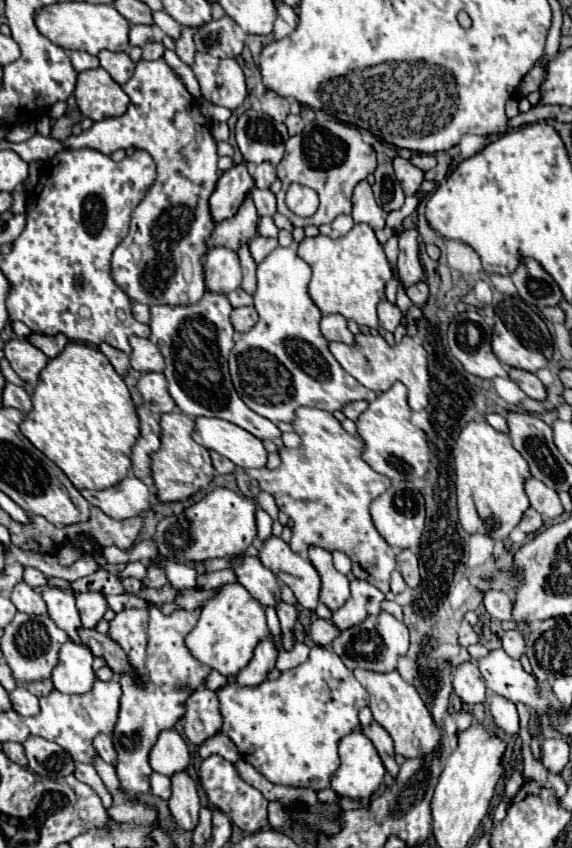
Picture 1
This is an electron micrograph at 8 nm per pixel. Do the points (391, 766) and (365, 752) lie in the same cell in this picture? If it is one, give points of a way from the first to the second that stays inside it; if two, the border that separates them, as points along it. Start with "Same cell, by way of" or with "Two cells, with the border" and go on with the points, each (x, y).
Two cells, with the border (360, 728), (363, 735), (368, 737), (375, 746), (386, 771)

